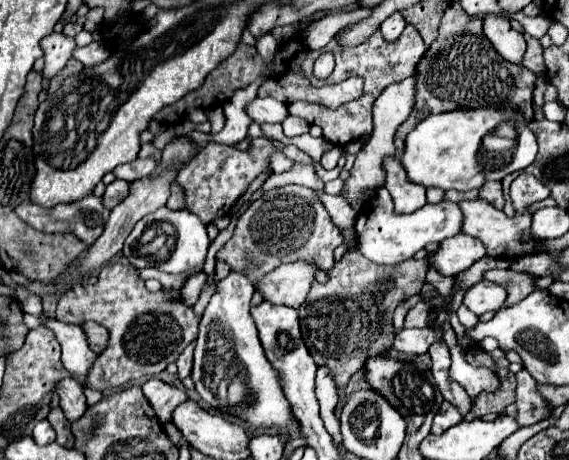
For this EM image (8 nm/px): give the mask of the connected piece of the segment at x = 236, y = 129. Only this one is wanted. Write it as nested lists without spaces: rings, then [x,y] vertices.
[[[258,78],[252,86],[246,86],[242,90],[238,90],[232,98],[228,98],[224,102],[224,116],[226,116],[226,126],[218,132],[218,134],[205,134],[197,130],[193,130],[189,137],[199,145],[209,142],[220,142],[220,144],[228,144],[228,146],[236,146],[238,142],[242,142],[248,136],[248,126],[254,122],[248,114],[246,114],[246,106],[256,98],[260,84],[264,82],[264,78]]]

